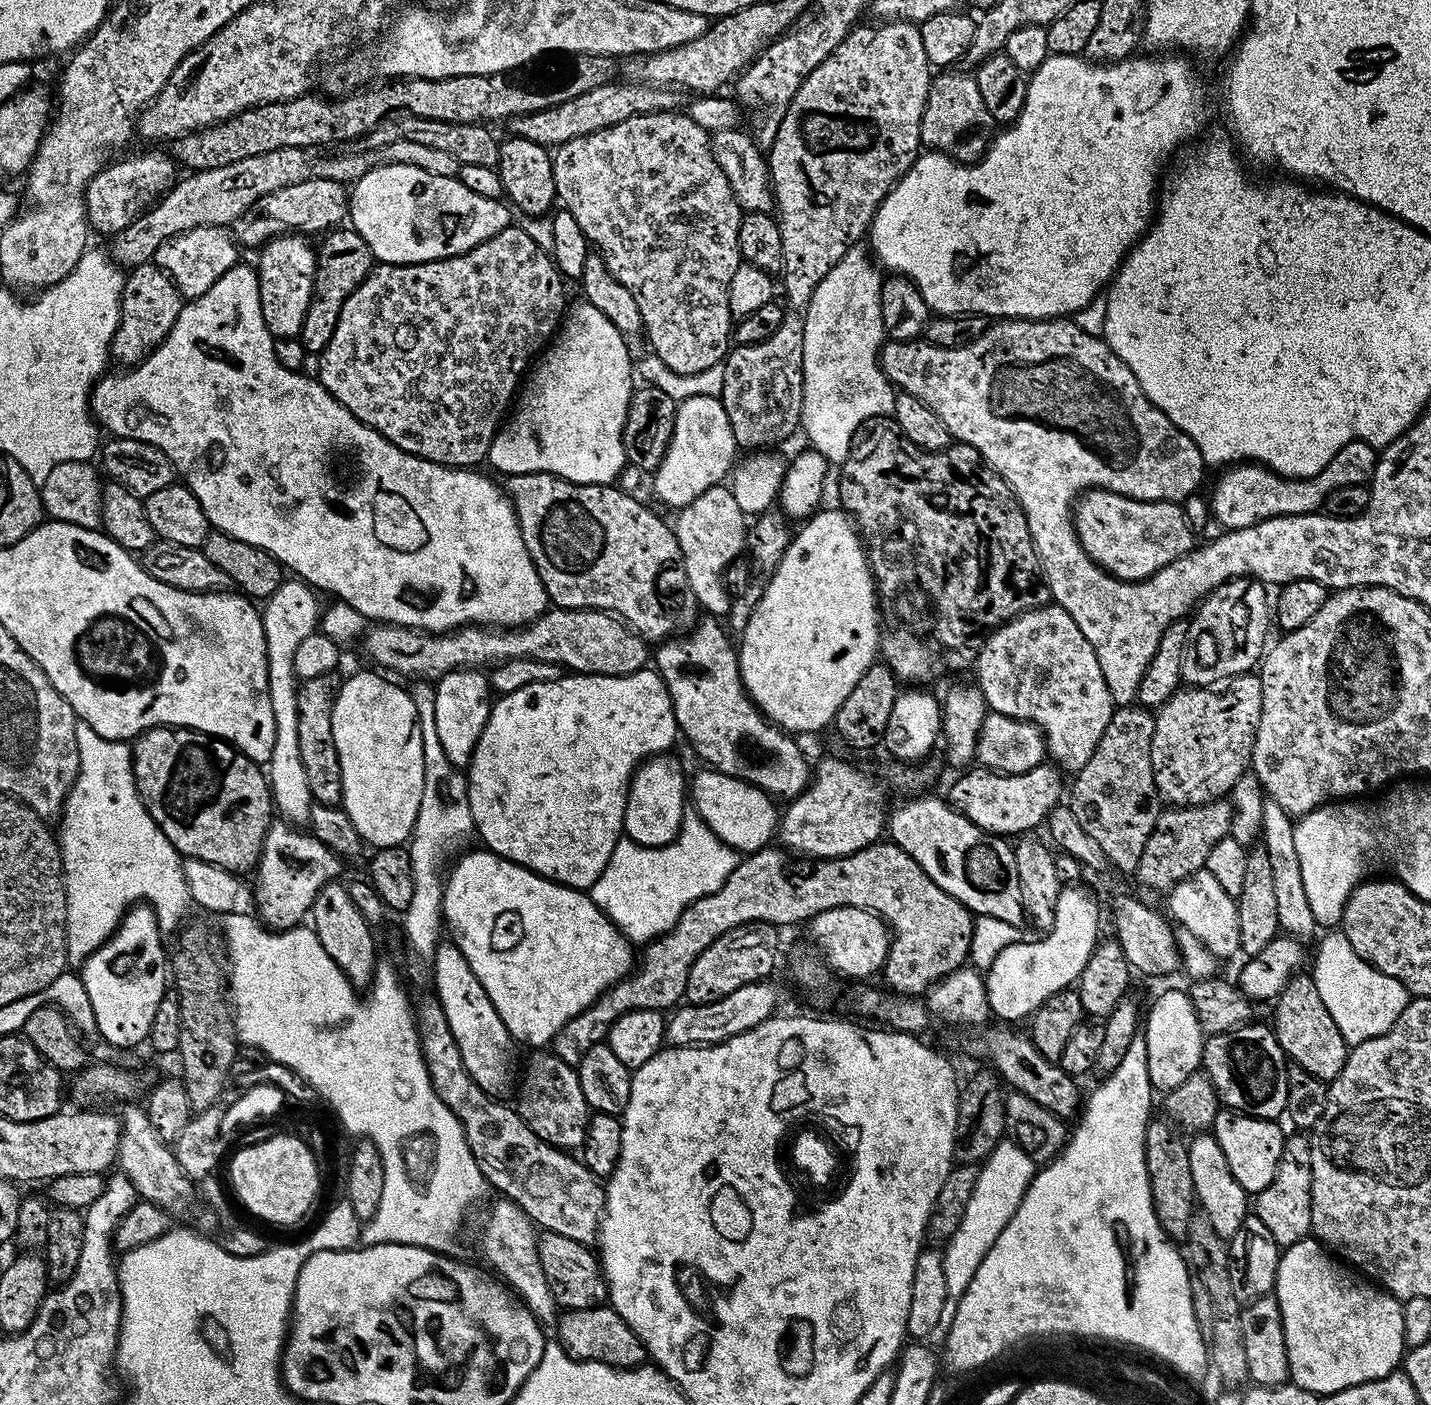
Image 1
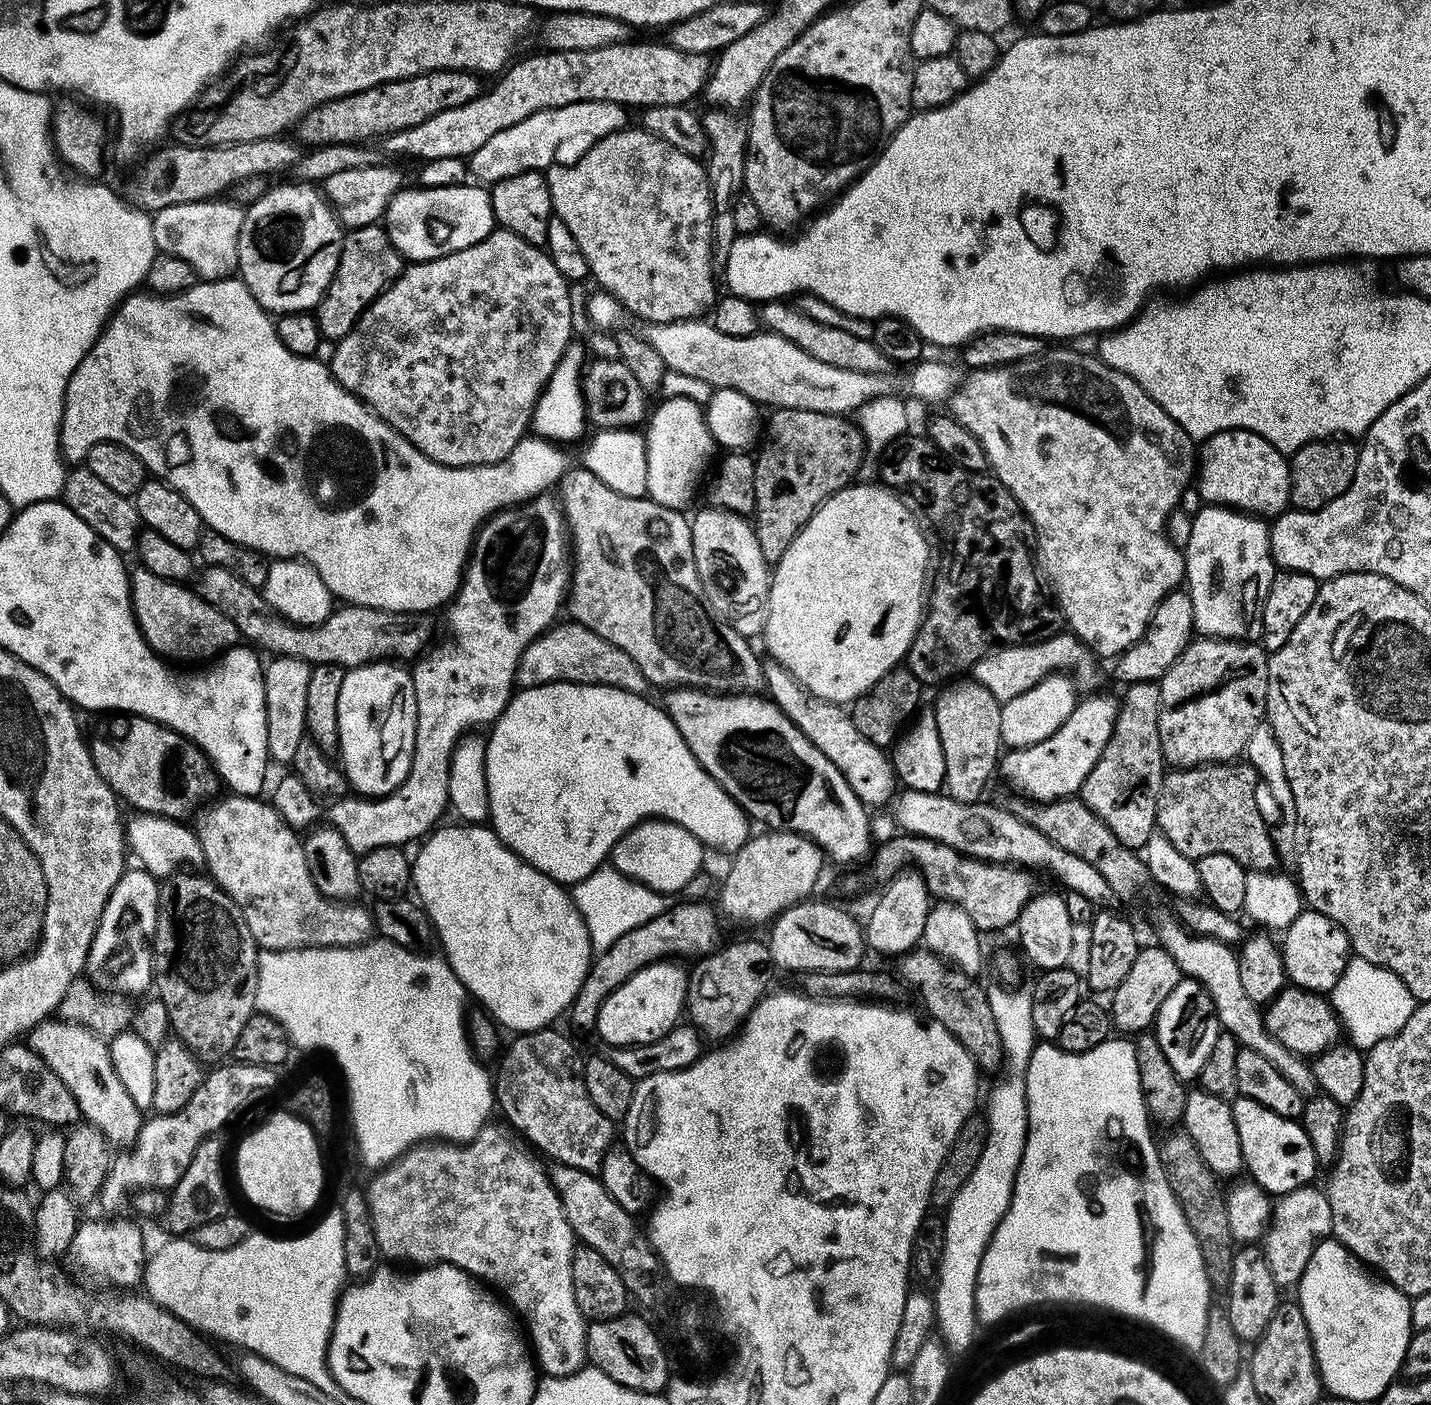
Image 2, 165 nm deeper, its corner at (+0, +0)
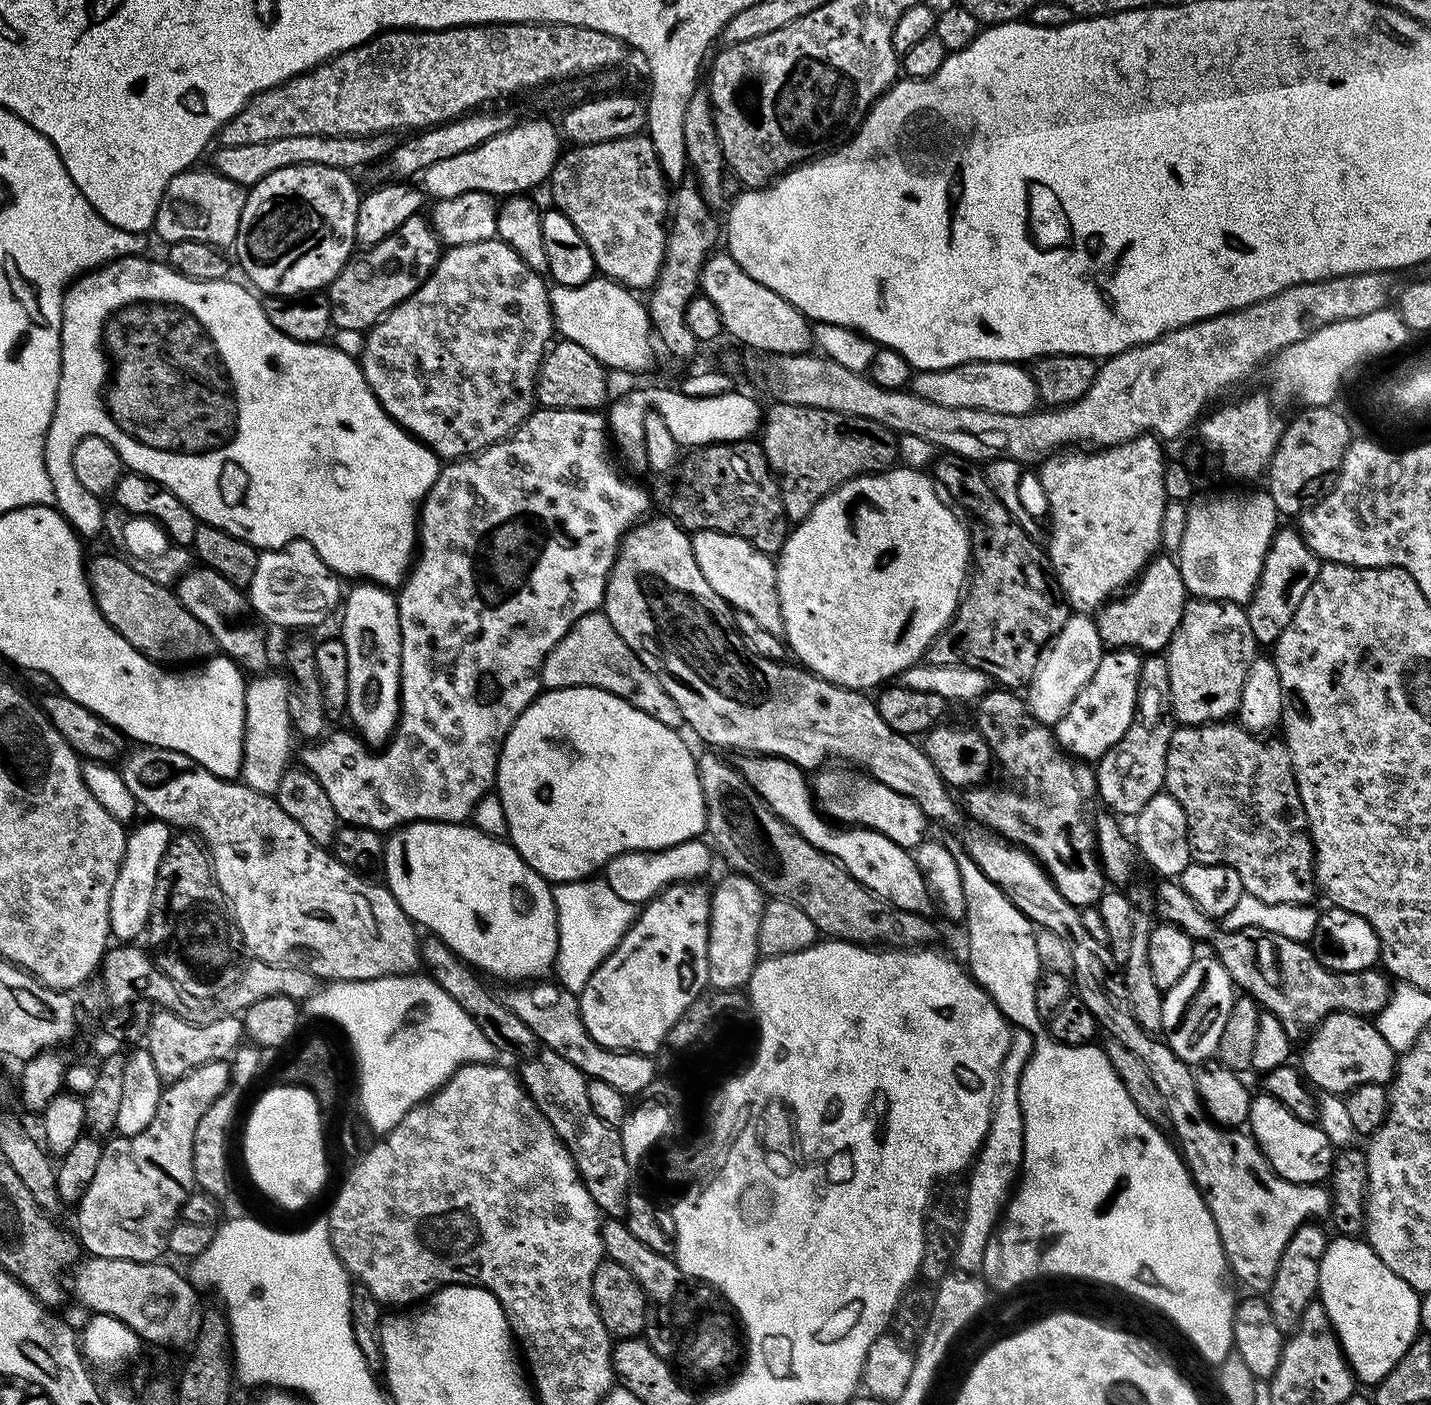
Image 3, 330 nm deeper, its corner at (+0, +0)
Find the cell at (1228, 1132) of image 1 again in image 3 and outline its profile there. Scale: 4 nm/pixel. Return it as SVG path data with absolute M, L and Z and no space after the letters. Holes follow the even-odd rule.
M1267 1094L1253 1095L1247 1127L1266 1162L1270 1162L1270 1166L1282 1178L1295 1184L1320 1184L1331 1177L1334 1147L1330 1138L1318 1123L1307 1124L1294 1118L1294 1114L1290 1114L1290 1110L1286 1110L1278 1098Z

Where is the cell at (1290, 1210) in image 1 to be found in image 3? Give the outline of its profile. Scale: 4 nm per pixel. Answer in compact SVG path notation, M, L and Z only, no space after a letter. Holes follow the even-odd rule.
M1309 1222L1298 1226L1286 1242L1286 1250L1282 1250L1282 1258L1278 1258L1278 1270L1274 1270L1274 1278L1266 1299L1270 1310L1274 1314L1274 1323L1278 1330L1290 1334L1298 1326L1302 1318L1302 1310L1310 1306L1310 1302L1317 1299L1320 1291L1320 1263L1322 1254L1326 1254L1330 1236L1319 1228L1319 1223Z

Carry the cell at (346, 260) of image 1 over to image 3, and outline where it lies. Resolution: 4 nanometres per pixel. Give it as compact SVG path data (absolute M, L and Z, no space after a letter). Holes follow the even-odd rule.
M421 214L406 218L394 234L357 251L352 259L344 263L344 269L326 289L333 329L367 333L386 313L394 310L394 306L410 298L410 294L426 282L442 255L441 237L436 235L435 227L426 216Z

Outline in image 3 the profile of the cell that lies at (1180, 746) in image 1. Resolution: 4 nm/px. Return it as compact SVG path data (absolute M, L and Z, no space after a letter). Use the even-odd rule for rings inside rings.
M1192 598L1184 607L1182 622L1178 622L1178 630L1174 630L1166 655L1170 674L1168 698L1172 702L1173 717L1184 726L1215 724L1227 721L1237 711L1247 672L1251 670L1252 660L1258 656L1258 645L1250 630L1248 613L1241 605L1229 600Z

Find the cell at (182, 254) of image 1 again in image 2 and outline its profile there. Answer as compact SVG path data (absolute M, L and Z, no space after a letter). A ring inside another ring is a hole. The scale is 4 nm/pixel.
M226 198L166 206L166 210L158 210L152 216L157 253L165 252L182 258L182 262L190 262L197 277L204 282L227 280L238 269L238 234L242 234L245 209L231 199L222 199Z

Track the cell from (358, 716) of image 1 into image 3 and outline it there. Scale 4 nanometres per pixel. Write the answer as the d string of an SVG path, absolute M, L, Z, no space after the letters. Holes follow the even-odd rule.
M360 582L347 589L342 600L344 621L339 639L346 646L350 662L350 694L347 719L361 740L369 746L383 746L392 739L400 721L400 663L402 634L398 622L397 597L389 589L371 582Z

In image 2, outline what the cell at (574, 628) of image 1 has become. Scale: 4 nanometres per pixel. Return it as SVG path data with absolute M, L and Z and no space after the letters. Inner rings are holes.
M204 566L201 567L200 577L199 572L195 577L196 584L194 583L194 591L197 592L201 596L203 600L206 602L210 602L210 606L214 606L214 610L222 610L222 614L226 614L226 618L230 618L230 622L234 622L234 626L238 626L238 630L240 631L241 637L249 645L255 646L257 649L265 648L266 651L272 652L273 657L278 656L289 656L290 658L298 658L299 660L305 660L307 664L337 664L338 666L342 666L343 668L361 668L363 664L371 664L373 662L383 661L385 658L395 658L400 662L408 662L404 660L409 660L409 662L415 661L417 657L421 655L429 647L430 641L428 639L432 636L432 616L428 614L413 614L410 612L384 612L380 608L363 608L362 606L358 606L357 604L350 604L347 606L337 607L331 614L325 618L322 622L318 622L317 624L294 624L292 621L288 620L284 616L278 615L273 608L266 602L266 598L264 597L263 591L259 588L255 588L254 586L246 586L246 582L242 582L242 578L238 578L235 574L230 574L230 570L222 570L222 566Z

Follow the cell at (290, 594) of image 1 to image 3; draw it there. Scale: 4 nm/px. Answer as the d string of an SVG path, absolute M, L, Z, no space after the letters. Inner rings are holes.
M292 540L284 548L260 552L254 582L246 589L252 610L261 621L269 620L280 628L312 628L320 624L332 611L337 611L342 600L341 577L331 572L318 558L314 546L305 540Z

